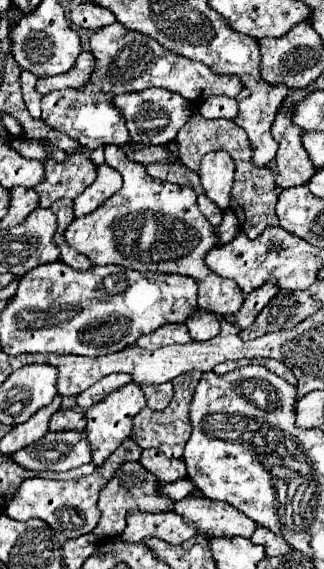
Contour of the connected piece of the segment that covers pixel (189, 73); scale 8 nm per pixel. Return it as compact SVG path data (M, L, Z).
M119 21L95 31L95 35L91 37L91 53L95 53L97 65L87 89L61 89L55 93L47 93L41 99L43 121L67 133L71 139L79 141L87 149L97 149L107 143L131 143L125 119L111 101L119 83L117 77L141 77L141 89L159 87L193 101L205 101L213 95L231 97L231 75L217 75L203 63L175 55L173 51L161 47L149 35L127 31L125 27L121 27Z

